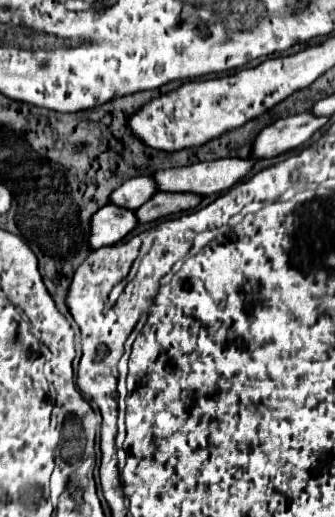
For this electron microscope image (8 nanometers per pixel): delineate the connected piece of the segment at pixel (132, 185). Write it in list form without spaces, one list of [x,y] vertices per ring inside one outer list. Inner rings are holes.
[[[136,176],[136,178],[130,178],[126,184],[122,184],[120,188],[116,188],[110,194],[110,202],[120,208],[136,210],[154,194],[156,194],[156,184],[152,176]]]

